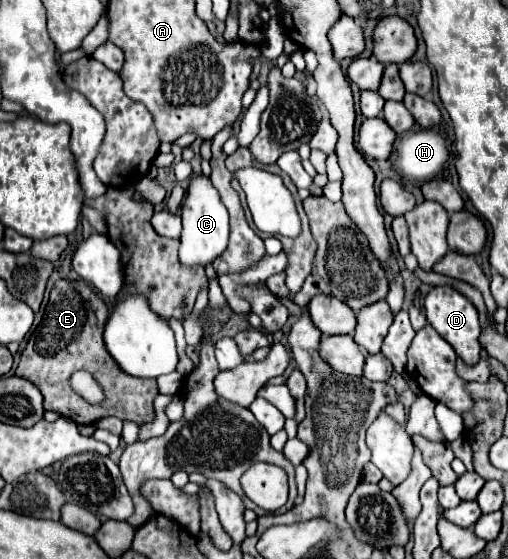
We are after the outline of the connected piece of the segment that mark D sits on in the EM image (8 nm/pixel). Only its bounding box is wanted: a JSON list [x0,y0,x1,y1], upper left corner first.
[423,285,481,365]

